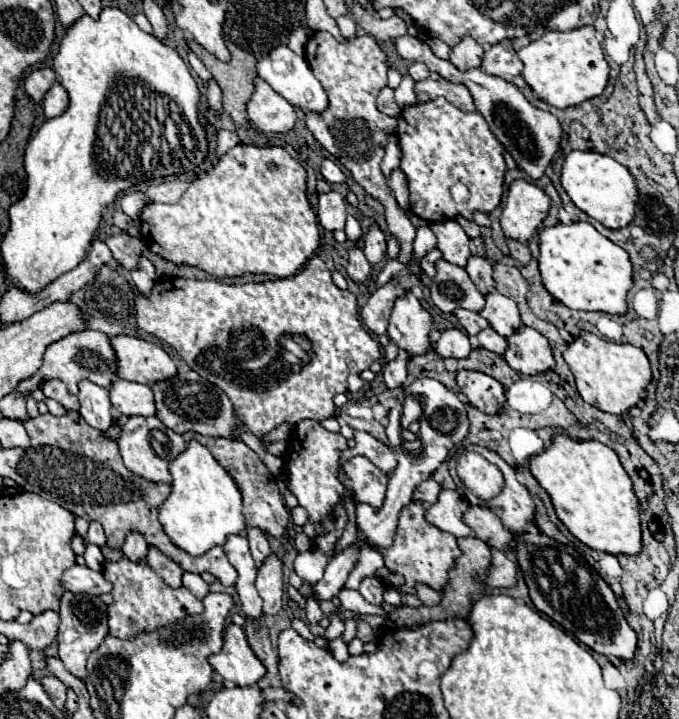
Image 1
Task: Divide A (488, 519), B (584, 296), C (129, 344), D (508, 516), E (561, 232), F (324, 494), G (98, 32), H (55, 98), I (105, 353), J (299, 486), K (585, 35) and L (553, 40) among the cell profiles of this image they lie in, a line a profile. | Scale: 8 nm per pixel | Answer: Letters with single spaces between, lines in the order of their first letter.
A
B E
C
D
F J
G
H
I
K L

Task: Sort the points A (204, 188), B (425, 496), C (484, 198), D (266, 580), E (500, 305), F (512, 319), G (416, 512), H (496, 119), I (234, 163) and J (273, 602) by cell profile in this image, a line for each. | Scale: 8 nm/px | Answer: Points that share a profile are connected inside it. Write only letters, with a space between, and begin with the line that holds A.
A I
B
C
D J
E F
G
H

